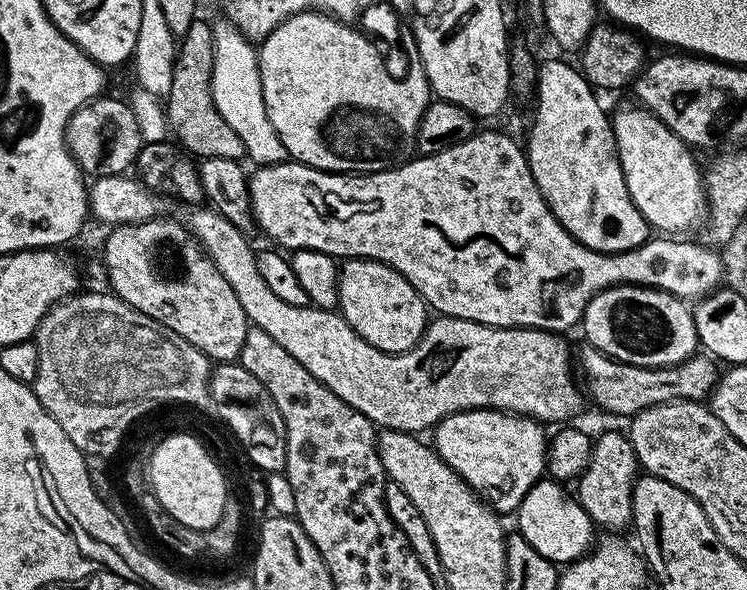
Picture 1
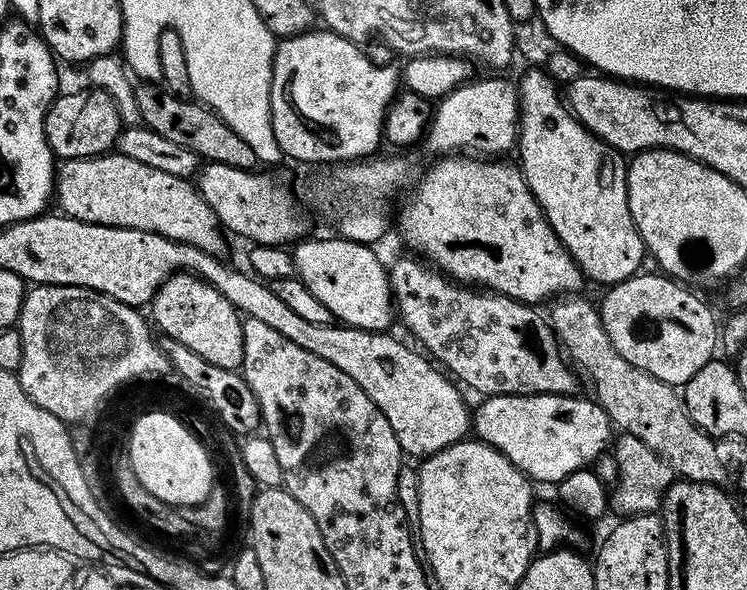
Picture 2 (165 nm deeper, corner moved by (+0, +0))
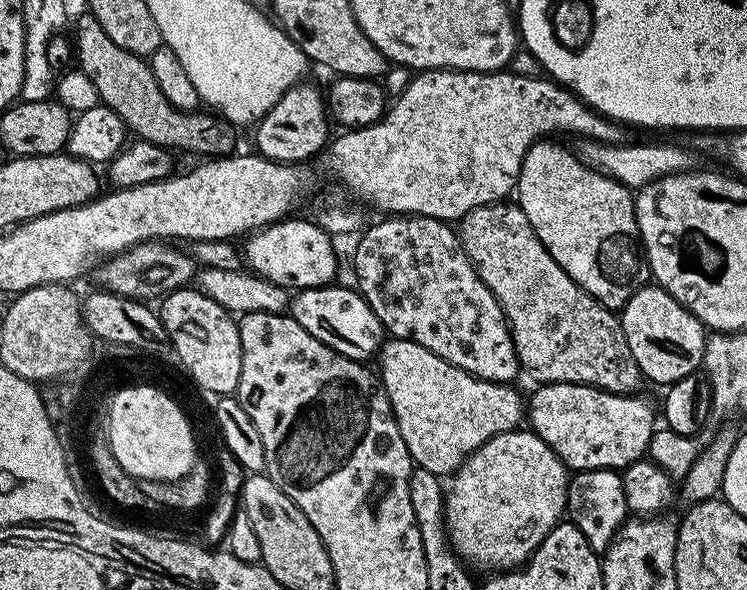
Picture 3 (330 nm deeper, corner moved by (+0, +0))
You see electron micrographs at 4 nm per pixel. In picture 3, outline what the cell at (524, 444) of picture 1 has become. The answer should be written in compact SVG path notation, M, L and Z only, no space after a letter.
M540 384L537 389L532 401L527 401L526 420L532 423L529 424L531 431L540 436L554 454L558 454L565 468L573 473L599 468L623 470L635 460L645 459L654 425L652 408L646 401L639 400L639 395L607 392L589 384Z

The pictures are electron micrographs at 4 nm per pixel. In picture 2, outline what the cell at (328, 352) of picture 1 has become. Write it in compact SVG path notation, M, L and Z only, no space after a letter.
M119 150L103 156L87 156L85 160L63 161L63 163L61 163L56 170L56 179L54 181L54 200L55 203L60 203L59 211L63 213L63 215L73 216L82 222L101 224L102 226L133 228L134 230L150 230L154 234L162 234L166 238L176 240L179 244L189 244L198 250L209 252L211 256L220 256L221 253L223 253L222 250L224 248L225 233L222 231L220 220L214 214L214 210L210 210L210 206L206 202L206 198L202 198L200 189L196 187L195 183L193 183L191 179L182 176L175 176L174 174L166 174L166 170L154 170L154 166L145 166L143 162L138 162L135 158L126 158Z

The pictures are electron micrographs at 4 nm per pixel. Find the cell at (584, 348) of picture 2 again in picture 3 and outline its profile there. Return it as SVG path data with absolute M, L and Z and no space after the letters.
M515 202L467 212L458 224L460 244L494 294L508 321L521 369L540 384L589 384L632 394L642 384L620 317L582 290L542 246L530 218Z

